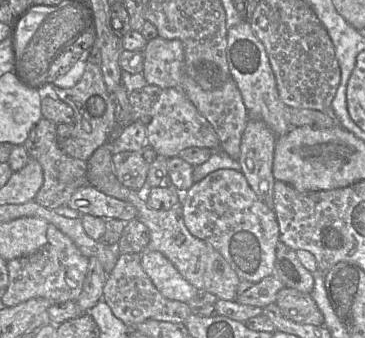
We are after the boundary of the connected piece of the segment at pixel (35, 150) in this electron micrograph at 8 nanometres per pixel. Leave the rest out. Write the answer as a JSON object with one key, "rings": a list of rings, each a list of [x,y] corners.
{"rings":[[[41,118],[32,128],[23,147],[31,158],[37,160],[43,170],[43,185],[35,201],[44,207],[55,209],[67,204],[71,196],[87,182],[85,161],[73,158],[63,151],[56,140],[56,124]]]}

